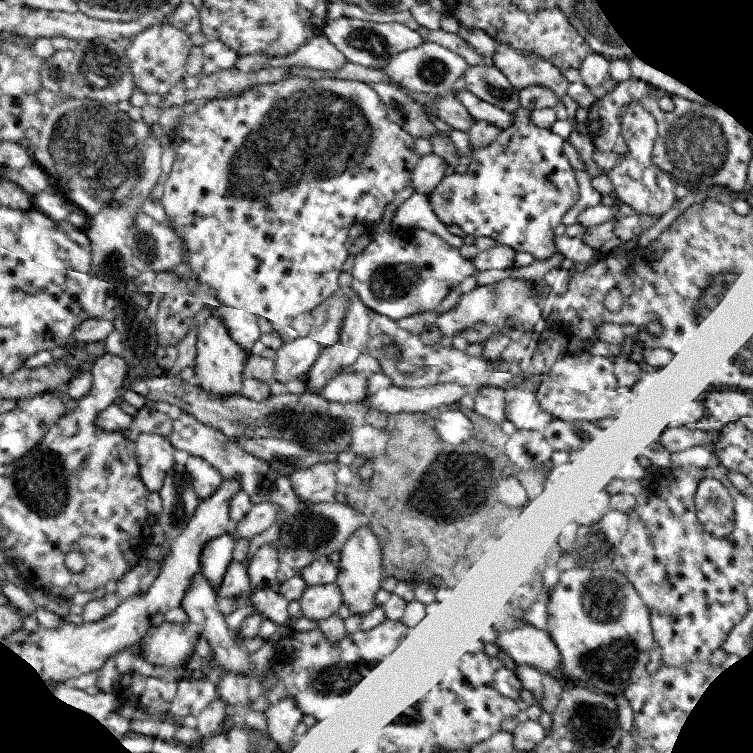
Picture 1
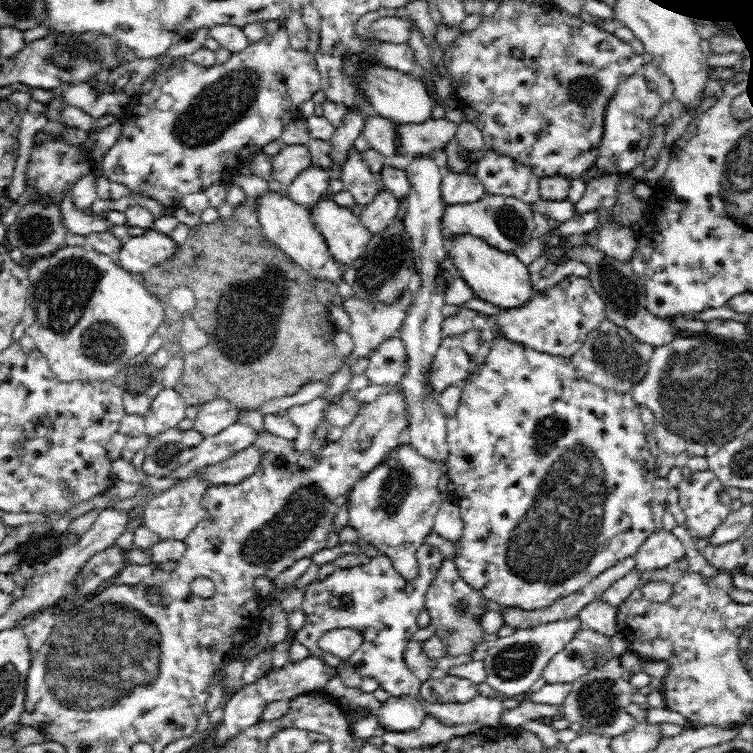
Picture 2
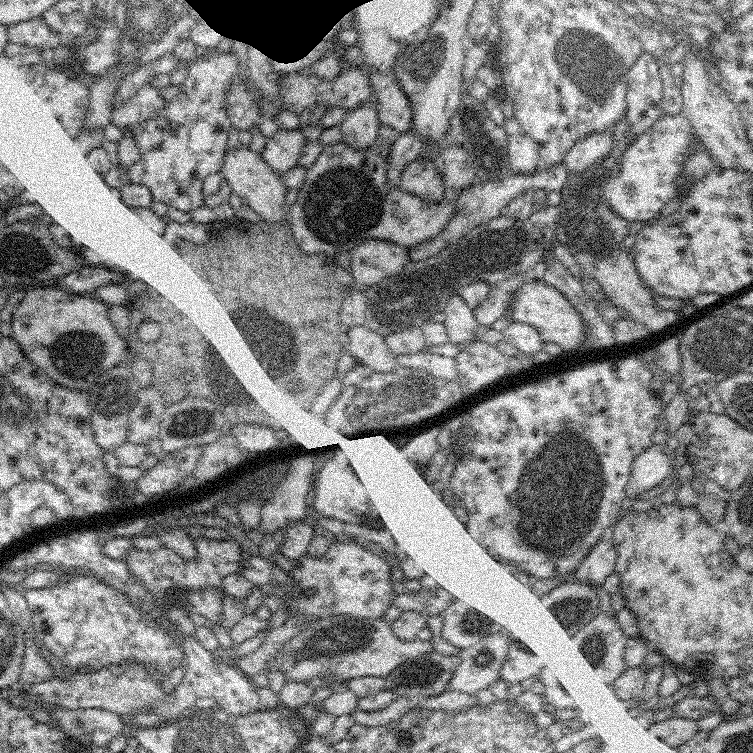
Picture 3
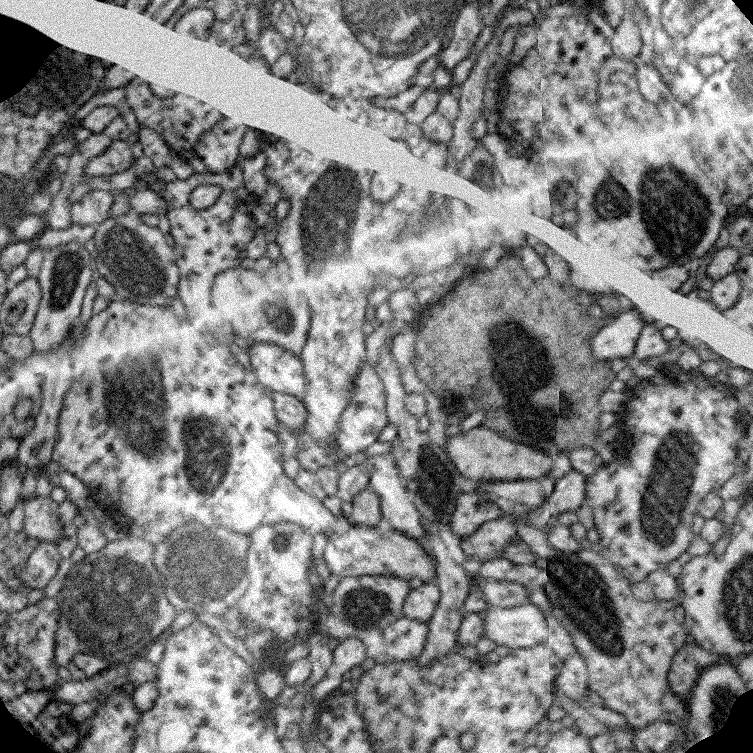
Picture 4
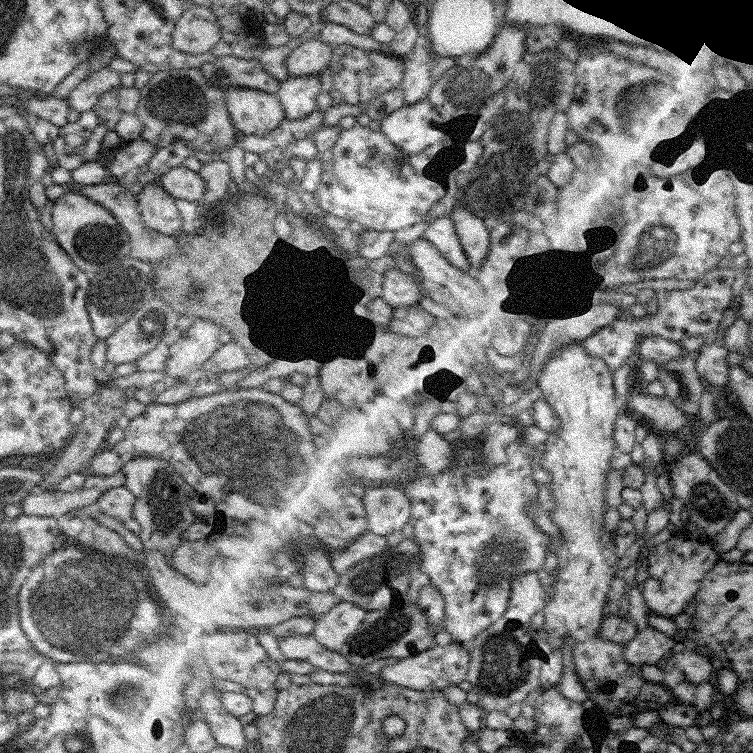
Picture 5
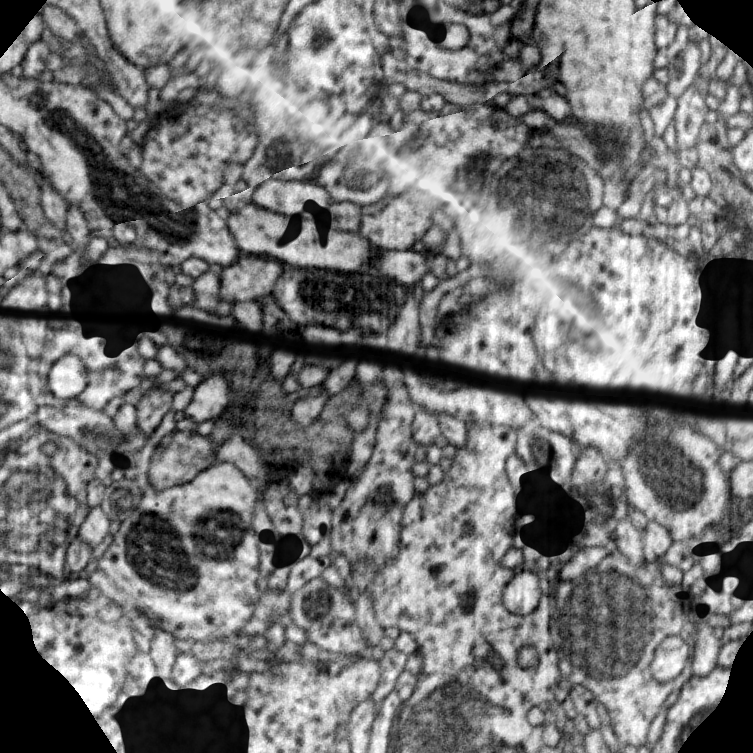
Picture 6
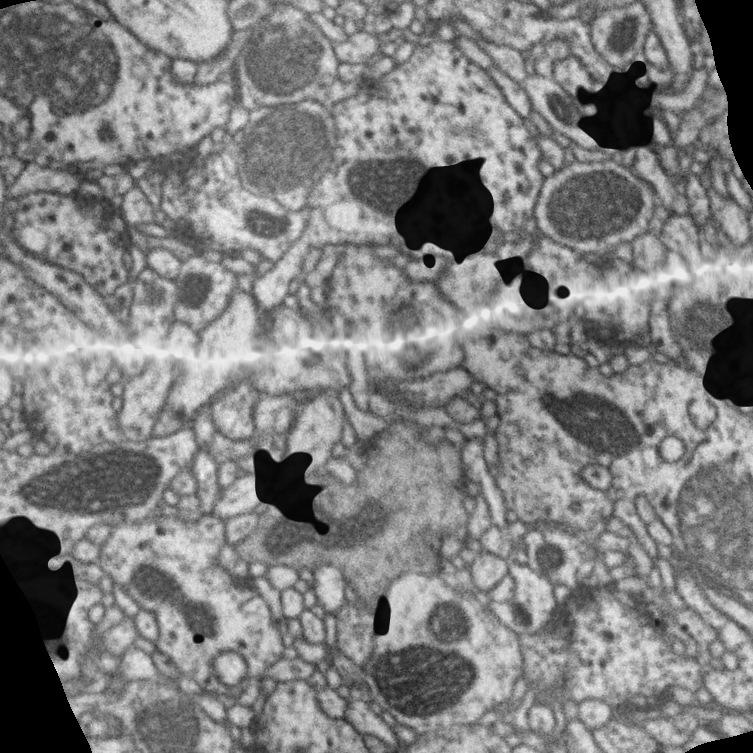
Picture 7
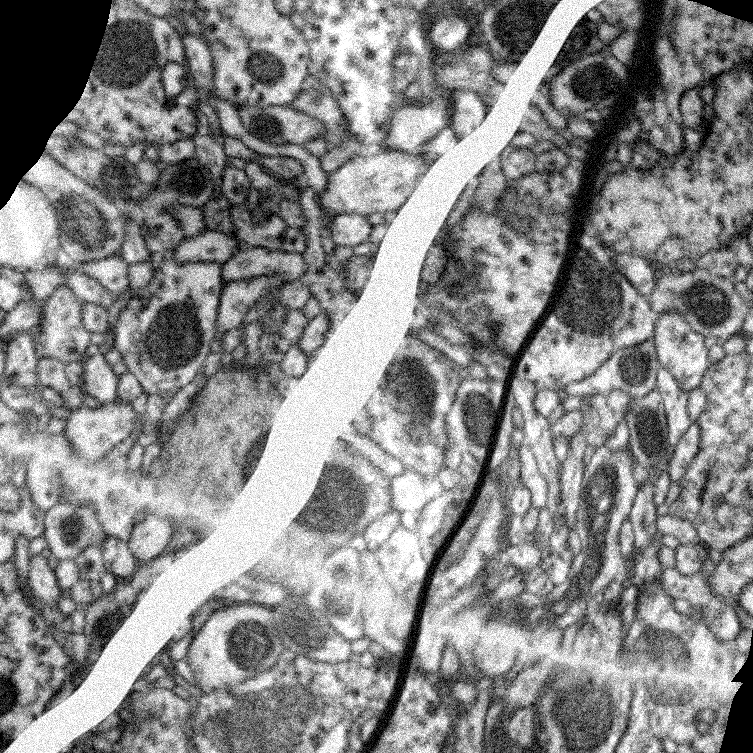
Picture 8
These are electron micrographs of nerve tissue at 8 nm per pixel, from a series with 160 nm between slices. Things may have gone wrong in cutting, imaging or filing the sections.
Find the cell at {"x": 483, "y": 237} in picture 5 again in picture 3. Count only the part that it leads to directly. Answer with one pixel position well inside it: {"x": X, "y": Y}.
{"x": 421, "y": 177}

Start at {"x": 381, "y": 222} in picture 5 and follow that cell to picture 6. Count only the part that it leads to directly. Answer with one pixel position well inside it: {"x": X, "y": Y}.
{"x": 393, "y": 222}

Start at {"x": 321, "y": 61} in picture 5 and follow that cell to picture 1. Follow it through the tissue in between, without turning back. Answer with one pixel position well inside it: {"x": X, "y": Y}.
{"x": 200, "y": 604}

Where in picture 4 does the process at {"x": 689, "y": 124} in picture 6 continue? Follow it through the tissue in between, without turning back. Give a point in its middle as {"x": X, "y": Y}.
{"x": 16, "y": 656}

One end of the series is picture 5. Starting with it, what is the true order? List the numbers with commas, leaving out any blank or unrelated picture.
5, 8, 3, 1, 2, 4, 7, 6

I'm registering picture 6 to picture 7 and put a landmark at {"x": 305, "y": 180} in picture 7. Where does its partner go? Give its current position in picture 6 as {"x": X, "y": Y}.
{"x": 516, "y": 230}

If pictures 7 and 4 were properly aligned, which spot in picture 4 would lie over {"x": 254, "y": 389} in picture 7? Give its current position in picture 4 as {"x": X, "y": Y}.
{"x": 436, "y": 523}

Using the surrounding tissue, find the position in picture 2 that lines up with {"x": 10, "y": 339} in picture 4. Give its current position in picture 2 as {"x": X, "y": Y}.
{"x": 612, "y": 648}

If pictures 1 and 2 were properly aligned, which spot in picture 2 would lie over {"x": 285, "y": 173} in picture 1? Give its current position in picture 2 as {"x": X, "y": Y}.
{"x": 547, "y": 487}

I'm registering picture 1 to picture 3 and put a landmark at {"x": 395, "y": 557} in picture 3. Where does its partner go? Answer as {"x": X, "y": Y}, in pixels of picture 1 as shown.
{"x": 431, "y": 205}

